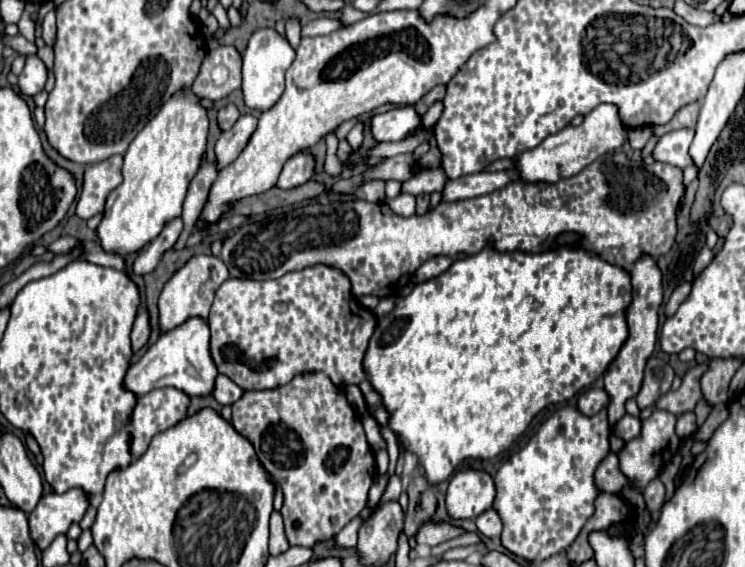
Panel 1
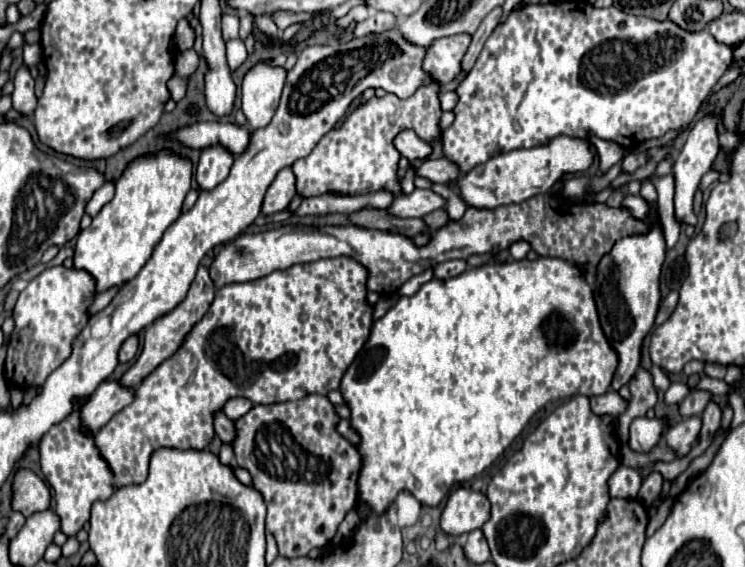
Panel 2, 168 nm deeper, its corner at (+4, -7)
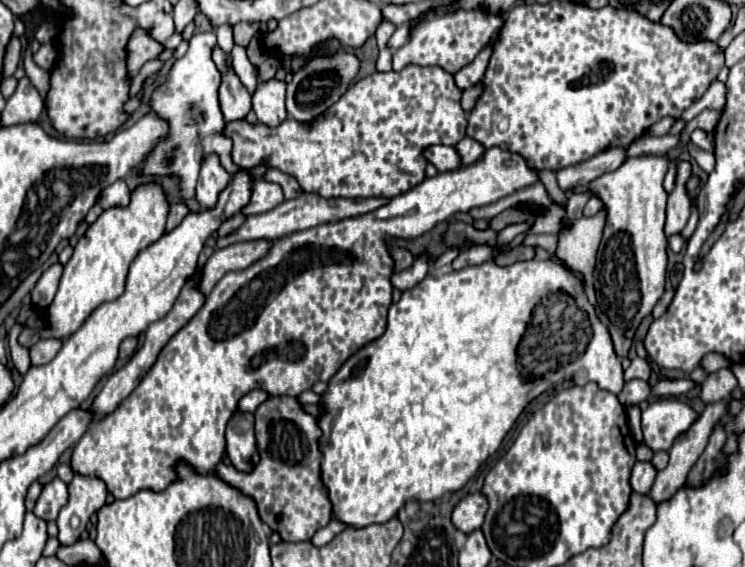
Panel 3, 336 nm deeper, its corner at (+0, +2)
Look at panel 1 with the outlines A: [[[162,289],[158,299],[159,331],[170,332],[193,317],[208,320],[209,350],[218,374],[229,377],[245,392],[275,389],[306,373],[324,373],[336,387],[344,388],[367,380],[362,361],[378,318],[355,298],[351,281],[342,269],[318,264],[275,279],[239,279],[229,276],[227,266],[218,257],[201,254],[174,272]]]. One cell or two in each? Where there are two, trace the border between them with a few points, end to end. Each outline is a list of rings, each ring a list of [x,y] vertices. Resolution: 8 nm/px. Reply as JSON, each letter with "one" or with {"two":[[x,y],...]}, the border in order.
{"A":{"two":[[230,277],[216,289],[207,315],[208,319]]}}

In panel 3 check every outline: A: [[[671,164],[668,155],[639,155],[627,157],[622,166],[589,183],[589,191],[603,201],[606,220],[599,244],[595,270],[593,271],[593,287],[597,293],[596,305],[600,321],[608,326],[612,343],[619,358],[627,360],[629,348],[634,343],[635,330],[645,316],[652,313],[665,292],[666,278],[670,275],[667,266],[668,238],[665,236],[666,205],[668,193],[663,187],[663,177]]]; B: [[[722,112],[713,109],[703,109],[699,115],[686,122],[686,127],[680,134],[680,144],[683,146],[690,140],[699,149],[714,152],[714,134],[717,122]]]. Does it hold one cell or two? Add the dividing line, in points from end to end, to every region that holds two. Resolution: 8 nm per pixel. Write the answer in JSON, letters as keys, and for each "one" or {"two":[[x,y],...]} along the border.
{"A":"one","B":{"two":[[711,132],[696,128],[689,134],[690,139]]}}

